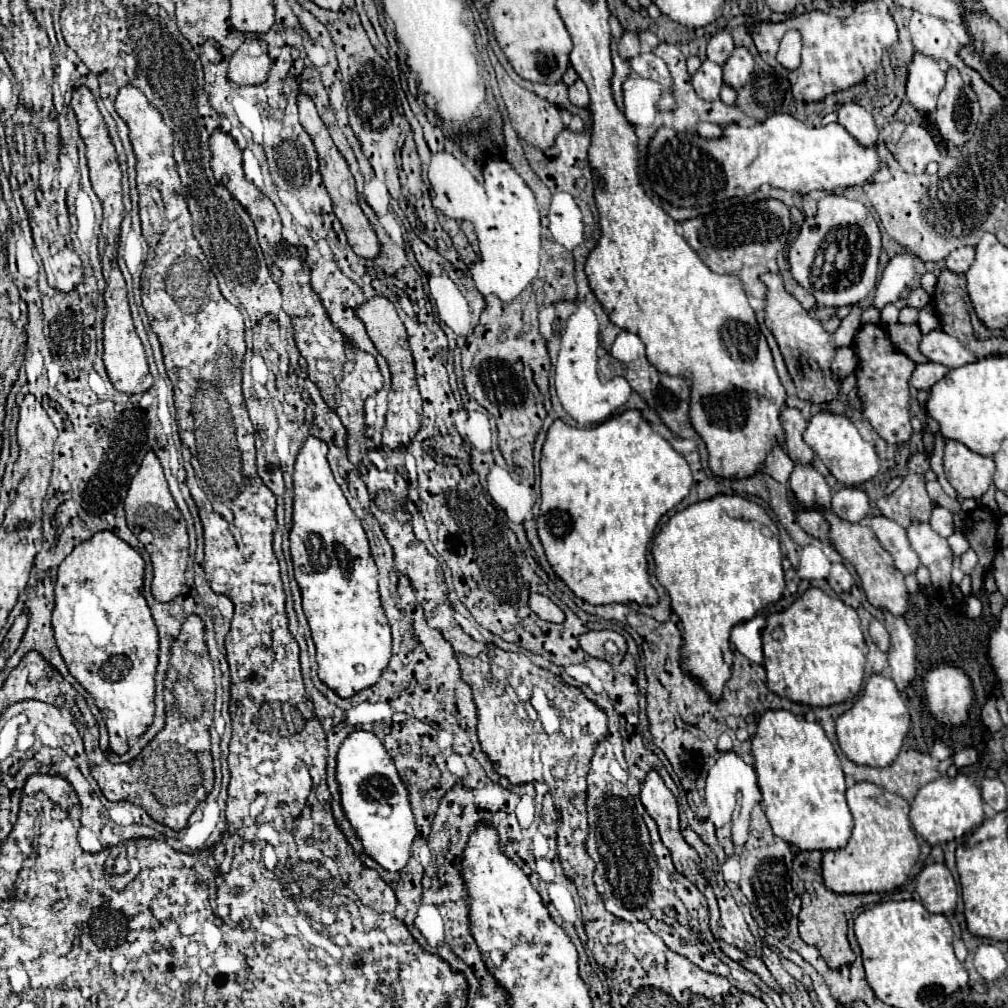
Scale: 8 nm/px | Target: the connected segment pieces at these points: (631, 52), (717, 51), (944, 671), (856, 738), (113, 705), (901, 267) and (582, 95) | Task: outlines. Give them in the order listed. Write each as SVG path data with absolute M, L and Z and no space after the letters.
M625 31L621 41L617 43L617 51L621 55L621 59L633 59L635 55L639 55L639 39L637 39L637 33L633 31Z
M731 23L721 33L717 33L707 45L707 59L713 63L719 63L721 67L727 63L727 59L731 57L731 51L735 49L729 29L731 29Z
M937 665L925 675L929 711L947 725L963 725L971 707L971 681L951 665Z
M871 675L859 701L837 719L837 741L847 759L853 761L855 765L889 767L897 759L903 747L903 739L909 733L909 727L911 727L909 711L895 683L889 677Z
M99 531L91 539L79 543L73 553L59 565L55 583L55 609L51 623L55 629L57 647L69 673L95 699L95 705L107 723L109 747L117 755L127 751L129 737L139 737L149 729L155 715L153 677L159 657L159 637L143 597L143 569L145 561L133 547L129 547L111 531Z
M895 253L889 263L885 265L877 291L873 297L873 307L881 311L887 303L895 303L901 299L905 291L909 291L915 283L915 259L917 255L911 253Z
M577 79L571 87L569 87L569 101L575 105L575 107L587 107L589 105L589 93L587 93L587 87L581 79Z

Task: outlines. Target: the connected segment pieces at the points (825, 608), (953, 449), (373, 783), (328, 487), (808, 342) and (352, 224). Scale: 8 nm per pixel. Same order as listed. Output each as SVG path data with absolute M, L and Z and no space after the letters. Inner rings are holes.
M811 587L787 611L769 615L767 619L767 627L763 629L763 667L767 671L767 687L779 697L811 707L831 707L837 703L845 703L861 691L865 651L867 647L857 613L843 601L831 599L821 589Z
M947 441L943 469L959 497L979 499L991 485L995 463L991 457L977 455L959 441Z
M369 731L351 733L339 747L335 779L339 783L341 809L357 833L363 853L387 871L401 871L411 855L411 843L417 829L407 789L403 787L393 759L387 755L381 741Z
M309 437L299 449L295 471L293 471L293 527L289 533L289 551L295 569L295 579L303 593L303 611L311 627L311 637L317 647L317 673L319 679L333 689L341 699L353 697L357 691L377 683L381 671L387 667L391 657L391 631L383 613L377 589L377 567L369 553L369 543L361 521L351 511L343 491L333 479L327 463L327 445ZM337 549L345 549L347 555L342 561L337 558Z
M763 273L759 279L767 287L767 303L765 303L765 325L773 333L781 355L785 359L787 371L797 387L797 395L803 401L811 401L813 405L831 403L839 395L841 383L833 381L831 377L831 361L835 357L835 349L831 347L831 337L825 333L823 325L809 317L809 313L801 307L797 299L793 299L781 281L781 275L777 273Z
M299 93L297 95L297 107L299 107L299 123L303 125L303 129L309 133L309 137L313 139L313 145L315 145L315 151L317 151L317 159L319 159L319 173L323 177L323 183L327 187L327 193L331 195L331 201L333 201L333 211L347 235L347 241L349 245L353 247L353 251L365 259L373 259L379 255L379 241L375 237L375 231L371 229L367 217L363 215L359 203L357 203L357 191L355 191L355 181L353 181L353 175L349 173L349 167L343 159L343 155L339 153L339 149L335 147L327 127L323 125L323 121L319 119L317 115L317 109L315 109L315 103L309 95L305 93Z

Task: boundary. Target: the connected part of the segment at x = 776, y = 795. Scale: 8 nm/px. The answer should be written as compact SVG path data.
M783 709L767 711L759 719L757 733L753 737L753 757L757 783L763 795L761 807L777 837L787 841L789 845L797 845L799 851L837 851L847 845L853 829L853 819L845 803L845 777L841 761L817 721L809 723Z

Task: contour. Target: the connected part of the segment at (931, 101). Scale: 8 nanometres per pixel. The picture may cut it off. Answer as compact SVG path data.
M915 53L909 65L909 79L907 79L907 99L919 113L933 113L939 93L943 91L945 73L939 65L923 55Z

